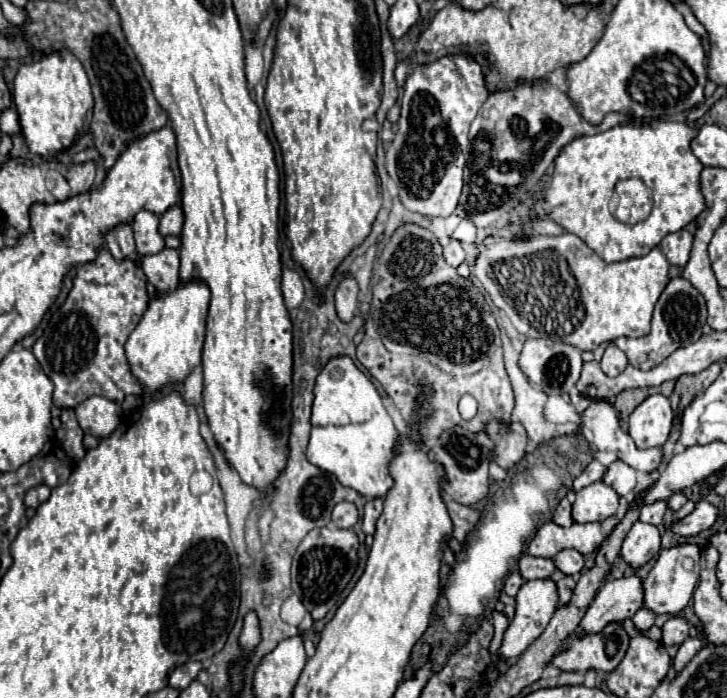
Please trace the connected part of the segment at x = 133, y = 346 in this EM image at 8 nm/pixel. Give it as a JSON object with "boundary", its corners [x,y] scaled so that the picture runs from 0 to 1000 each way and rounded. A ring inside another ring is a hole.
{"boundary":[[[249,403],[238,417],[213,417],[205,437],[172,491],[172,506],[183,537],[199,554],[199,563],[210,563],[230,549],[252,546],[260,532],[276,520],[276,500],[282,486],[282,460],[287,446],[290,417],[279,403]]]}

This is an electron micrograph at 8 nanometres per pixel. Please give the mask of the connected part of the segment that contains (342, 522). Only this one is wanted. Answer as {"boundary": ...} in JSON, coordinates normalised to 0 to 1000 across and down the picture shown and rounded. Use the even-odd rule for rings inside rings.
{"boundary":[[[469,718],[458,729],[458,749],[469,758],[483,758],[494,746],[494,732],[486,721]]]}

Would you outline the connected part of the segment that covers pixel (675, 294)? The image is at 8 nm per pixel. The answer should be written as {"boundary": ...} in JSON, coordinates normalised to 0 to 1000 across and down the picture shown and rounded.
{"boundary":[[[939,397],[923,400],[901,437],[893,480],[879,483],[879,486],[849,486],[846,489],[846,494],[862,506],[862,514],[871,526],[884,529],[884,532],[898,529],[898,526],[909,523],[928,500],[942,497],[964,483],[964,468],[970,466],[970,457],[972,457],[970,428],[959,420],[959,431],[956,431],[956,426],[948,423],[953,417],[948,417],[948,414],[953,414],[953,408],[945,400],[939,400]]]}

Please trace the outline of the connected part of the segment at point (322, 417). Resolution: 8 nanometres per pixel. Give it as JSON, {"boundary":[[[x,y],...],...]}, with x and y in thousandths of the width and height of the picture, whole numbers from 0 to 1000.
{"boundary":[[[480,511],[455,514],[436,540],[428,612],[422,658],[433,669],[458,678],[469,695],[488,701],[505,715],[527,715],[532,709],[541,698],[535,666],[543,655],[549,620],[516,552]]]}

